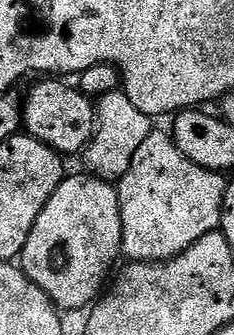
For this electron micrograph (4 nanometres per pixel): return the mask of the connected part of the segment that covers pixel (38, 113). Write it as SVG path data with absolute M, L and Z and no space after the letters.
M39 80L23 98L23 126L26 133L37 139L60 156L82 155L96 130L96 103L81 93L74 85L66 86L63 80Z

